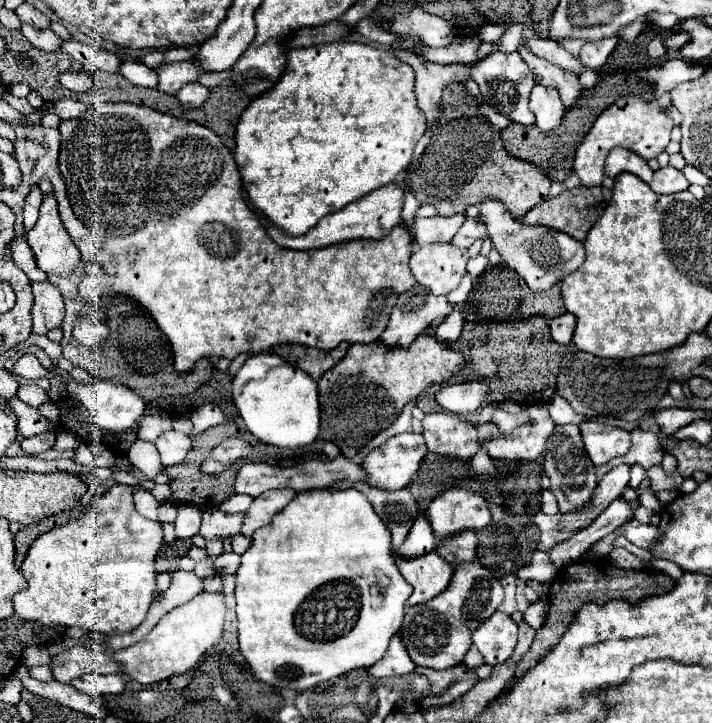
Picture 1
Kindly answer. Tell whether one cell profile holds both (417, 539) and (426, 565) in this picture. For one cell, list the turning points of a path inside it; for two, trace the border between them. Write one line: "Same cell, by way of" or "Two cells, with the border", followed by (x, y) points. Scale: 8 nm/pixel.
Two cells, with the border (396, 552), (399, 553), (400, 556), (404, 556), (405, 559), (414, 559), (416, 556), (428, 555), (428, 552), (435, 551)

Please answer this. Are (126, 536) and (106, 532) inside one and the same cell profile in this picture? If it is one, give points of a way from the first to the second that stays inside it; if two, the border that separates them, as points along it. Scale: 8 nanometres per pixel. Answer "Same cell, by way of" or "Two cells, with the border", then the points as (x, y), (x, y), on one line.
Same cell, by way of (115, 536)

